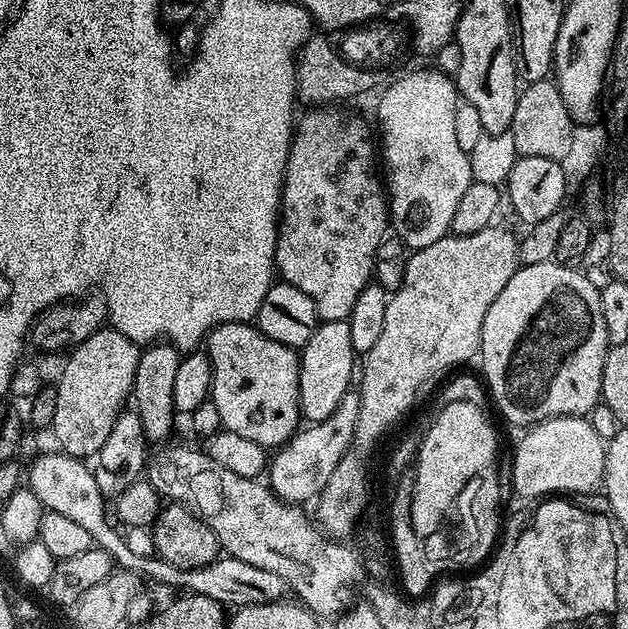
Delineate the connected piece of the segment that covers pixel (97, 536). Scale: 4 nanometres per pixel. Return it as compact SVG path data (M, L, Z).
M64 452L51 453L41 453L28 463L27 489L39 496L46 510L60 512L62 516L77 521L91 536L94 547L106 550L120 569L129 570L142 579L150 578L161 586L182 586L182 591L211 596L211 600L220 602L226 608L279 602L286 597L287 587L284 580L275 576L275 572L267 572L267 568L255 568L255 564L247 564L247 560L218 556L214 562L203 568L180 570L175 568L175 564L167 564L167 560L162 558L144 558L134 554L133 549L127 545L124 533L120 529L113 530L110 511L109 514L105 511L107 499L99 492L99 484L95 484L90 463L80 458L72 458Z

